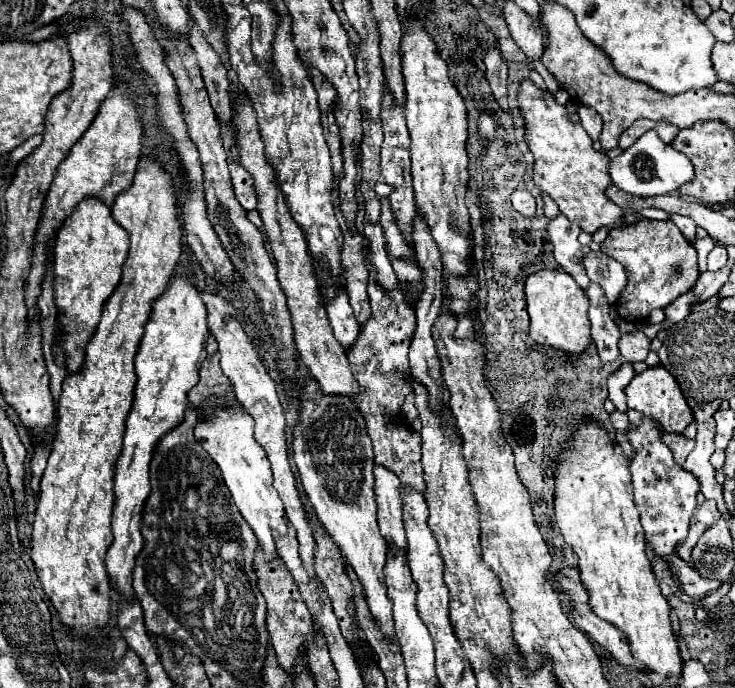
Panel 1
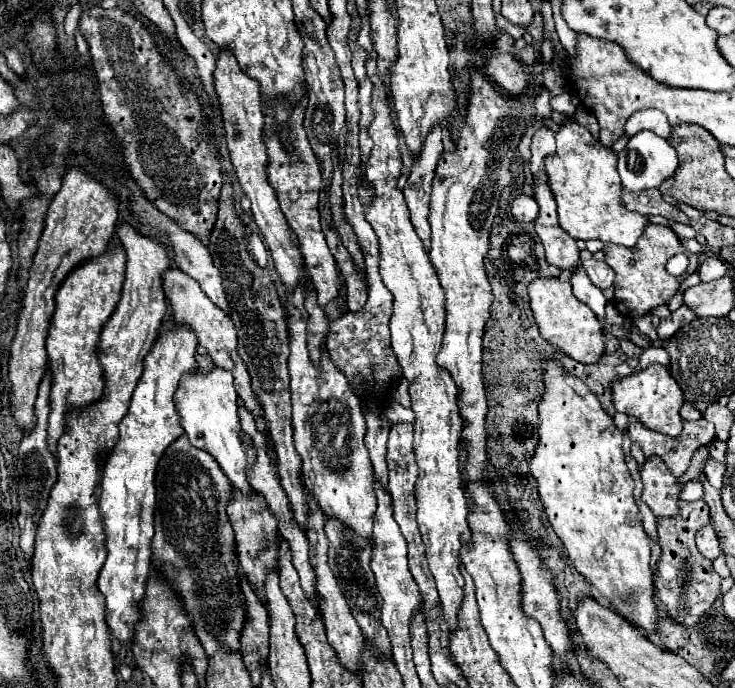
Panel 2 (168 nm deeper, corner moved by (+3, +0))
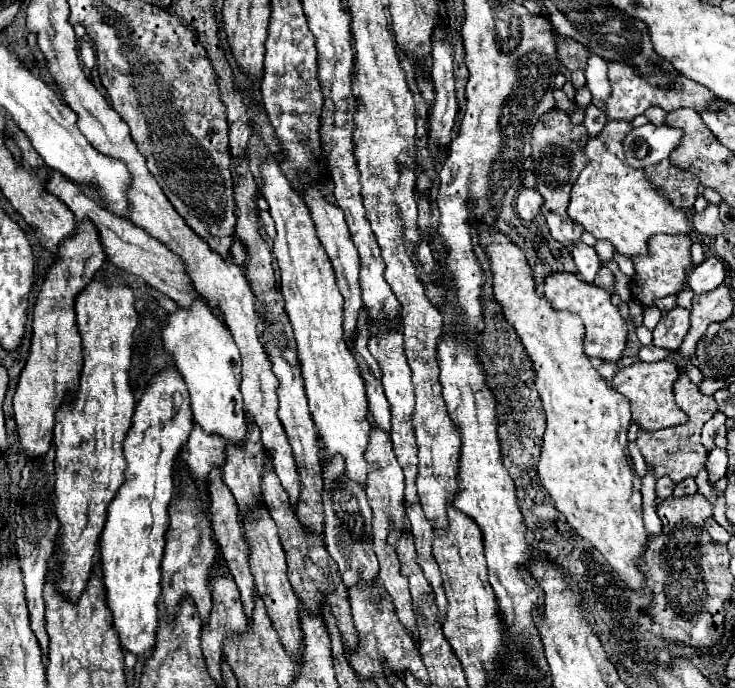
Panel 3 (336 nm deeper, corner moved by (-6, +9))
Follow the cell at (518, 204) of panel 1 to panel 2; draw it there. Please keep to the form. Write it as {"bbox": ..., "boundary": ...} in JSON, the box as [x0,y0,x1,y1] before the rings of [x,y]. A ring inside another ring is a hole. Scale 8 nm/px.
{"bbox":[510,193,538,221],"boundary":[[[524,193],[516,195],[514,201],[512,201],[512,207],[510,207],[510,213],[516,221],[534,221],[538,217],[538,203],[534,197],[528,197]]]}

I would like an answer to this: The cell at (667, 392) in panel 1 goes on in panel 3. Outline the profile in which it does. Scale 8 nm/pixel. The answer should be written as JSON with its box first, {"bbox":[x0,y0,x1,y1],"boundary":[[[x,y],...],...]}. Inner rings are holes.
{"bbox":[611,360,687,430],"boundary":[[[661,360],[661,362],[637,362],[633,366],[621,368],[613,380],[611,386],[625,394],[631,400],[631,412],[633,412],[633,422],[643,428],[643,430],[661,430],[669,426],[679,426],[687,422],[687,416],[677,408],[675,396],[673,396],[673,382],[679,378],[679,370],[673,362]]]}

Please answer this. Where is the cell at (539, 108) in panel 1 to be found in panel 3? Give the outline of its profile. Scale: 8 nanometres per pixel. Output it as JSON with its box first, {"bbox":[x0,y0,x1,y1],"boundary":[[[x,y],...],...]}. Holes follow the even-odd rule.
{"bbox":[569,120,691,258],"boundary":[[[609,120],[597,138],[589,138],[585,146],[585,156],[589,164],[577,178],[571,190],[569,216],[591,232],[597,240],[609,240],[613,248],[625,258],[647,254],[649,238],[653,234],[691,234],[687,224],[687,214],[691,210],[675,208],[649,184],[643,170],[631,168],[625,160],[623,138],[631,130],[631,122]]]}

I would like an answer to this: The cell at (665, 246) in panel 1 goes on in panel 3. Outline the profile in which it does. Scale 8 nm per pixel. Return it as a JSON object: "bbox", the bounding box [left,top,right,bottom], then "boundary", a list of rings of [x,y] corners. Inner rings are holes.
{"bbox":[631,234,693,304],"boundary":[[[657,234],[649,240],[649,254],[647,256],[635,256],[635,270],[637,276],[631,280],[631,294],[633,300],[641,304],[653,304],[655,298],[665,298],[671,294],[679,294],[685,286],[687,272],[693,268],[691,264],[691,238],[689,236],[667,236]]]}

